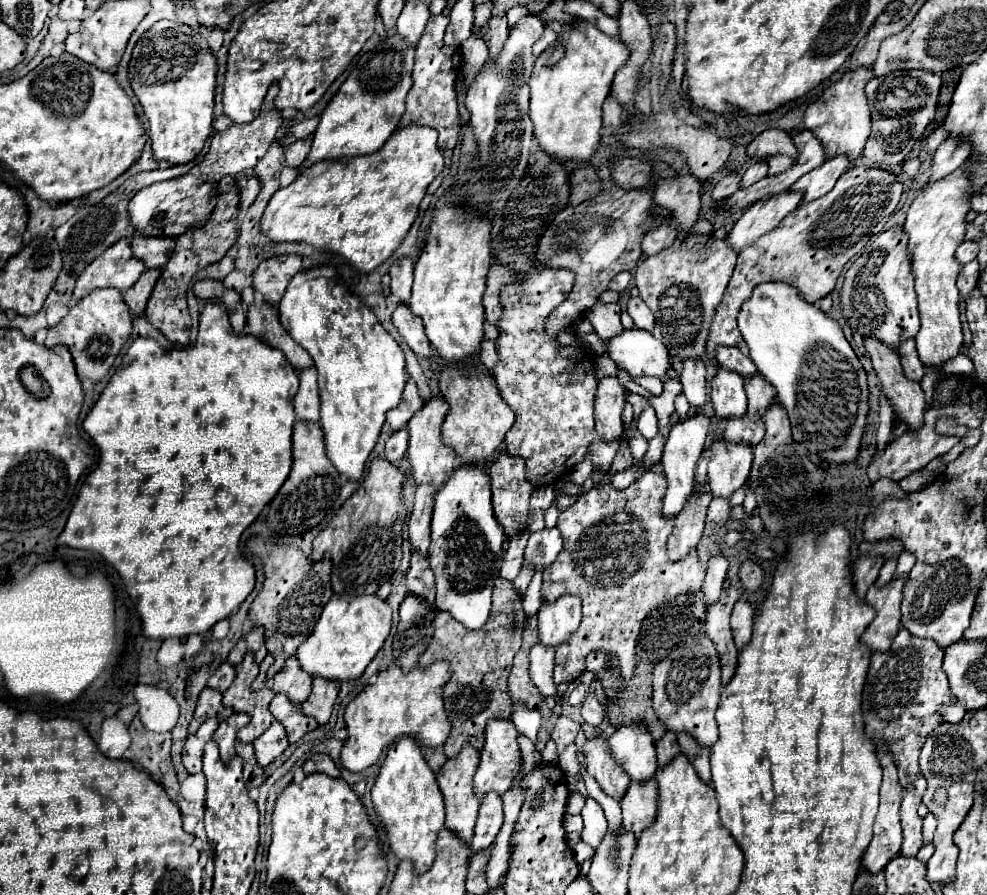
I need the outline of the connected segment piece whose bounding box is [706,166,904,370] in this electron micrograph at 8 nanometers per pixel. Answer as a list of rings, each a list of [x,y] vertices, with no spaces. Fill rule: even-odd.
[[[854,166],[838,178],[836,186],[826,196],[810,204],[800,204],[776,230],[740,250],[730,284],[714,314],[706,346],[706,362],[718,370],[716,348],[740,344],[736,316],[758,284],[786,282],[798,288],[800,296],[810,304],[828,296],[834,290],[844,264],[868,244],[870,236],[882,232],[890,214],[898,206],[902,190],[902,182],[898,182],[890,170]]]

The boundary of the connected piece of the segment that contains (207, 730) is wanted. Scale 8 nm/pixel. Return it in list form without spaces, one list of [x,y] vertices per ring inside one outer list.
[[[208,718],[196,734],[188,736],[182,748],[182,764],[186,766],[188,774],[198,774],[202,772],[202,750],[206,746],[206,742],[210,742],[212,734],[216,732],[218,720],[216,718]]]

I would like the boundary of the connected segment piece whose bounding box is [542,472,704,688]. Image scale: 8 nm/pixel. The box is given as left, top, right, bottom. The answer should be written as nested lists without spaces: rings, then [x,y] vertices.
[[[644,472],[628,488],[618,490],[610,482],[582,494],[570,508],[566,508],[558,518],[558,530],[562,532],[564,548],[558,558],[544,570],[544,602],[554,602],[564,594],[582,598],[582,622],[574,636],[556,648],[554,682],[572,682],[586,670],[588,652],[608,652],[618,658],[620,688],[634,676],[636,670],[636,642],[642,630],[642,622],[648,618],[652,606],[672,604],[678,596],[700,592],[704,580],[704,568],[688,566],[680,562],[670,562],[666,556],[666,538],[674,528],[674,520],[662,516],[662,498],[666,490],[666,478],[656,472]]]

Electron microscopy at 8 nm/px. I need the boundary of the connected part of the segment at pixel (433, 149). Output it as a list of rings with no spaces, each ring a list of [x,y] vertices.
[[[408,126],[396,130],[386,144],[366,156],[352,156],[348,160],[326,160],[306,168],[290,186],[280,188],[270,198],[260,228],[272,242],[304,242],[312,248],[328,250],[344,258],[352,270],[372,272],[384,264],[400,246],[410,226],[418,216],[418,206],[430,182],[442,172],[444,156],[436,146],[436,130],[430,126]]]

